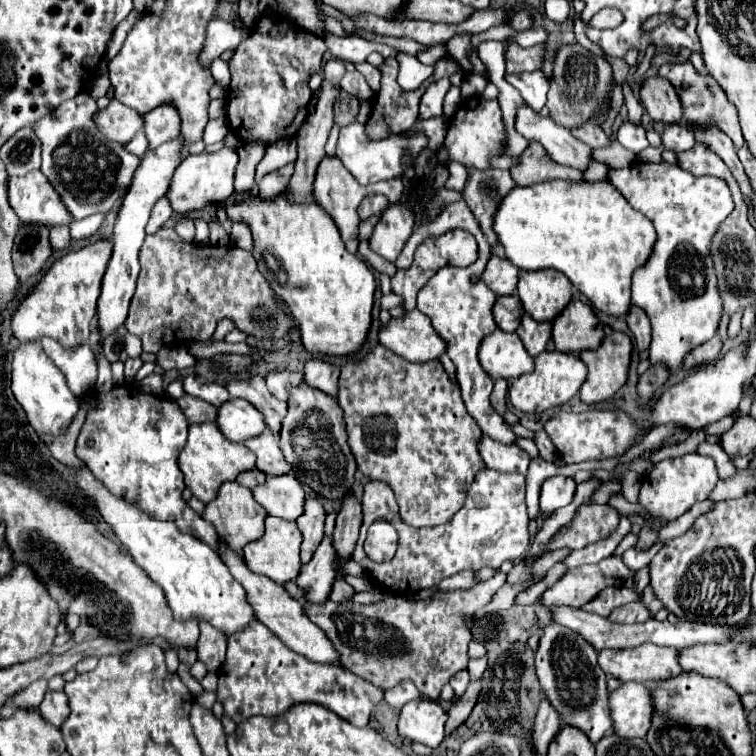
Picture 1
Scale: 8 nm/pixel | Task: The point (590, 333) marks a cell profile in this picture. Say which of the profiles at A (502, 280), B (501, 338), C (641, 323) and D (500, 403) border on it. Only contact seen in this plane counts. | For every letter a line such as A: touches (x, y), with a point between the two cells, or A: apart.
A: apart
B: apart
C: apart
D: apart

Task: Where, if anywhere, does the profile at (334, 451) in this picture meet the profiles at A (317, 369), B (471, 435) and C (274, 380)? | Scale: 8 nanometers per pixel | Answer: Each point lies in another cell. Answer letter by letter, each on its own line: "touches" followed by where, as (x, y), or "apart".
A: touches (319, 390)
B: touches (347, 433)
C: touches (294, 388)

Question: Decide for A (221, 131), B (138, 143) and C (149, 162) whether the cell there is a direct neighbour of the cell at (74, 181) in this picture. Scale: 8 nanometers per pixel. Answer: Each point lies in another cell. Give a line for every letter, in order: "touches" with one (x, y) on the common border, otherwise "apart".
A: apart
B: touches (131, 153)
C: touches (133, 175)

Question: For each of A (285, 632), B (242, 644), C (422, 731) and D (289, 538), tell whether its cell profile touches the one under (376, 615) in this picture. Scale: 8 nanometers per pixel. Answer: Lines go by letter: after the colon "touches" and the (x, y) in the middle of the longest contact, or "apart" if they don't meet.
A: touches (324, 633)
B: touches (362, 677)
C: touches (429, 698)
D: apart

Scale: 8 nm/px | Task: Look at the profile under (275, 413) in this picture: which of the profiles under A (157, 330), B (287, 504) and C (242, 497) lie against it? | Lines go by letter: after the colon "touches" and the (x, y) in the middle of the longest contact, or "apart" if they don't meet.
A: apart
B: apart
C: apart

